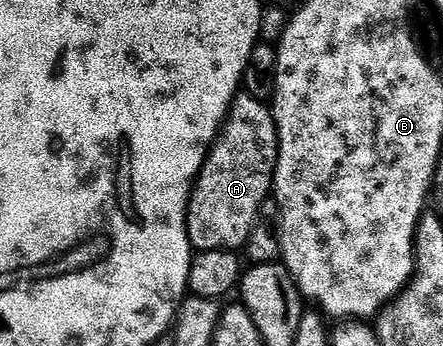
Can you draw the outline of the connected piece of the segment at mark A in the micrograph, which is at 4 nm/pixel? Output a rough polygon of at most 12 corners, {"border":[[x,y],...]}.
{"border":[[238,93],[185,224],[197,251],[244,248],[273,190],[277,123]]}

